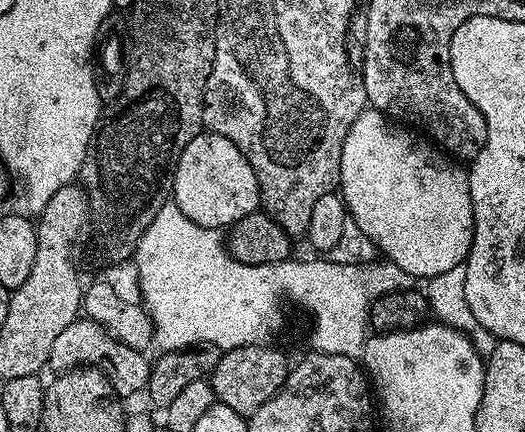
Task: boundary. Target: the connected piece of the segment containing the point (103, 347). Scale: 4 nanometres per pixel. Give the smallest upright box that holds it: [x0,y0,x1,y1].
[48,317,151,396]

